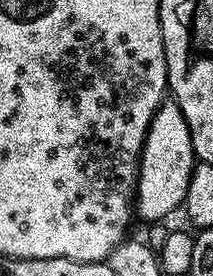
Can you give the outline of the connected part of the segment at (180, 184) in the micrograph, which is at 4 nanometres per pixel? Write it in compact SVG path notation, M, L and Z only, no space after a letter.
M174 101L161 103L146 133L144 148L140 154L140 176L136 178L134 211L145 221L164 221L171 211L185 206L188 186L192 180L192 168L197 162L192 148L192 134L182 117L182 109Z

